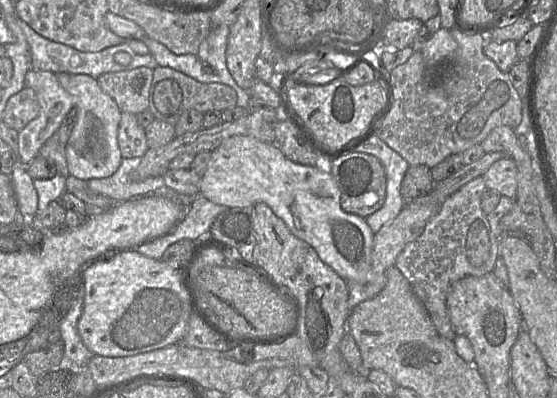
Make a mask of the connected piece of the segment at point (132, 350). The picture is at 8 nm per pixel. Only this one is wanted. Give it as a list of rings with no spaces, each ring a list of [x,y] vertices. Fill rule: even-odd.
[[[133,251],[120,253],[109,261],[99,258],[83,266],[80,278],[84,282],[84,299],[77,329],[84,345],[93,354],[107,357],[130,356],[181,343],[183,340],[191,311],[178,269]]]

